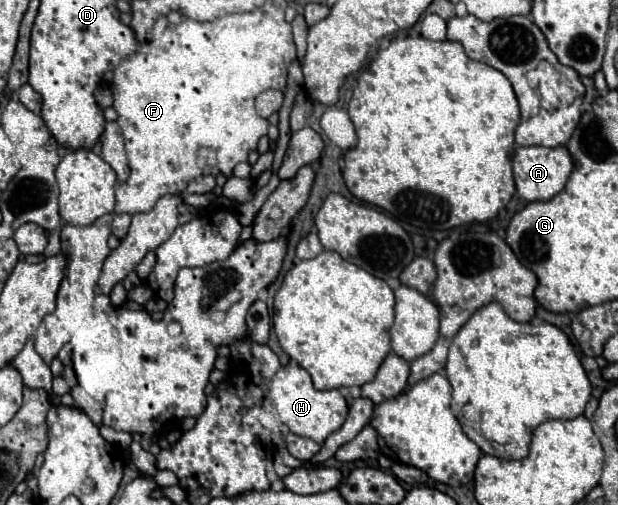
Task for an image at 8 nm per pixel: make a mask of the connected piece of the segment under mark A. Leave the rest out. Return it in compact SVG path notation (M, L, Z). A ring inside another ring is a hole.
M532 145L532 147L516 147L512 167L520 197L524 197L526 201L548 201L564 189L564 183L574 165L572 165L572 155L564 145L560 147Z

